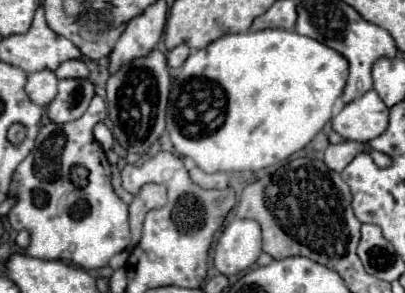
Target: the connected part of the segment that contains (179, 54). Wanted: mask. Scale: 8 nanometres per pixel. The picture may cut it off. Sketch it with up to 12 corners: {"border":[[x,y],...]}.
{"border":[[178,45],[168,55],[168,67],[182,67],[190,55],[188,45]]}

